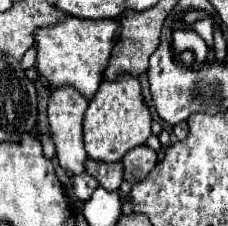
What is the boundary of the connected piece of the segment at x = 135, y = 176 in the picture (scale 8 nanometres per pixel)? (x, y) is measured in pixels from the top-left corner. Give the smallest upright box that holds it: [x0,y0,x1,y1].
[121,145,157,183]

